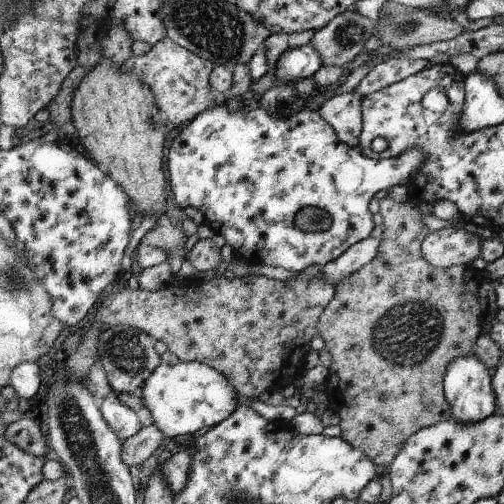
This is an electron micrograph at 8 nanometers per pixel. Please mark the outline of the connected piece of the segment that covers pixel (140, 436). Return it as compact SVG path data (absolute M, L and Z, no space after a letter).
M140 426L139 431L126 438L126 462L132 466L142 464L162 444L165 434L156 426Z

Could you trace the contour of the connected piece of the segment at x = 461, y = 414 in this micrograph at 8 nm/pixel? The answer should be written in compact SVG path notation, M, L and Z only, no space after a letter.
M473 353L457 358L456 361L450 364L444 387L445 397L452 411L452 419L463 425L474 425L495 414L498 408L496 392L492 385L492 372L493 370L490 370L480 359L477 359Z

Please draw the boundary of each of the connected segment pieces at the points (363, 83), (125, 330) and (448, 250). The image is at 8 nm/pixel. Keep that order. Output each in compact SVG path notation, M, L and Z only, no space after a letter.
M390 55L390 58L378 62L378 64L374 64L370 68L358 83L356 92L360 93L364 98L416 74L423 68L428 67L429 64L426 59L409 59Z
M131 326L106 327L106 330L100 335L98 352L98 359L102 361L107 372L108 382L117 394L121 394L121 392L135 394L136 391L143 388L146 380L160 365L160 356L154 350L154 338L150 338L145 331Z
M442 228L429 232L421 244L423 257L436 268L471 264L481 254L481 238L473 232Z

